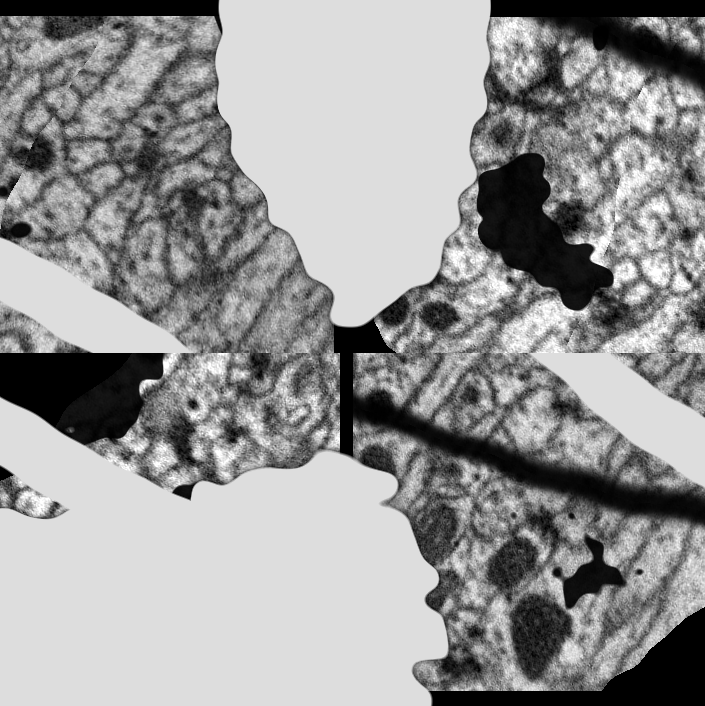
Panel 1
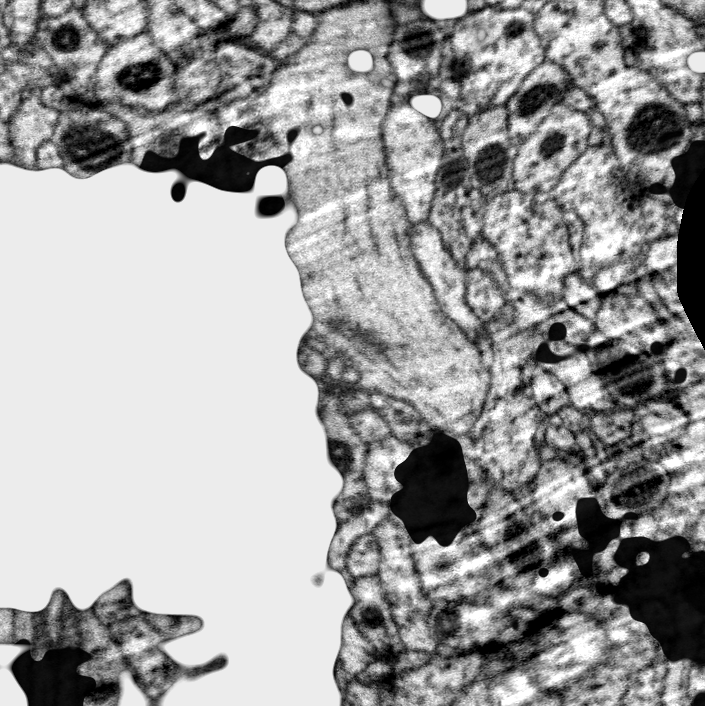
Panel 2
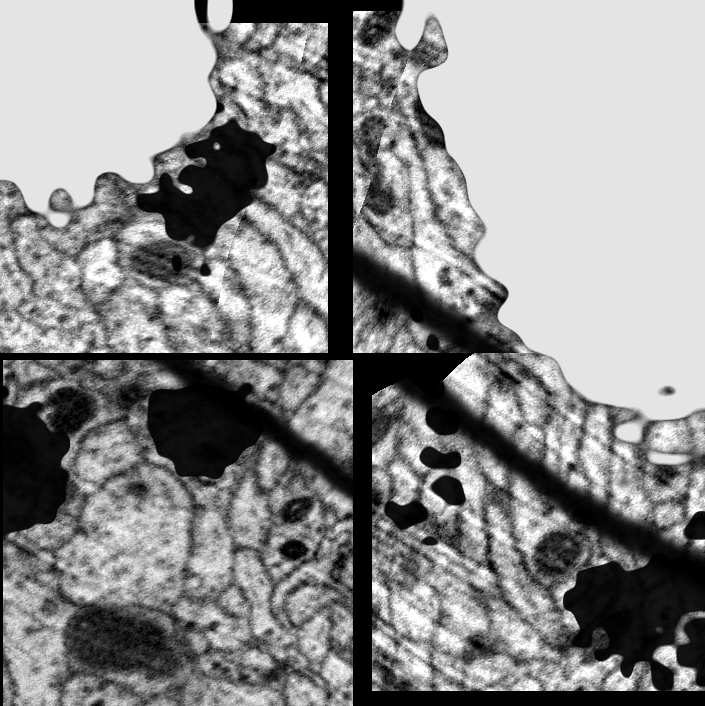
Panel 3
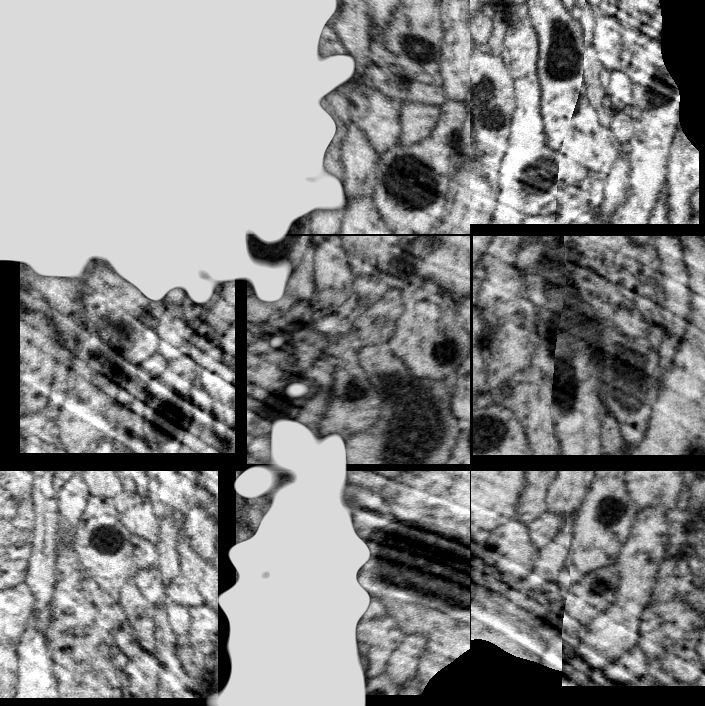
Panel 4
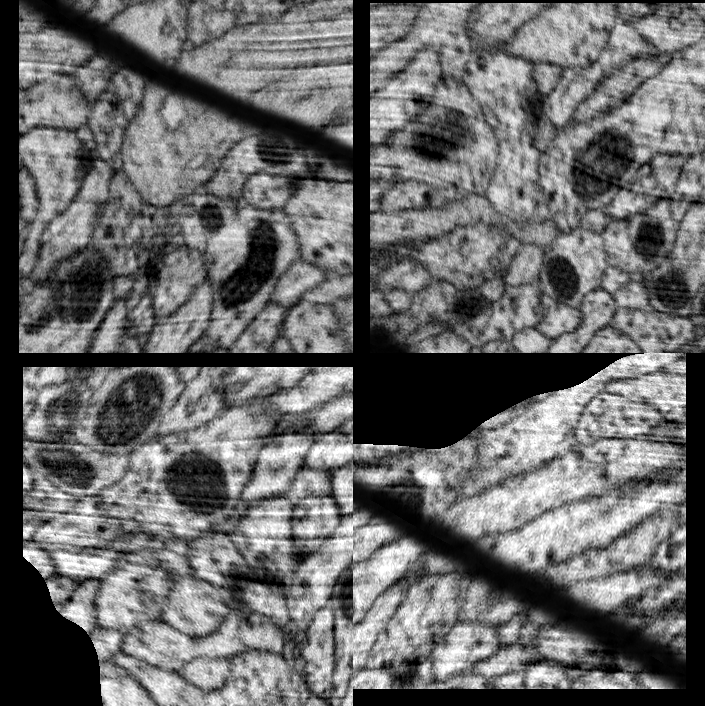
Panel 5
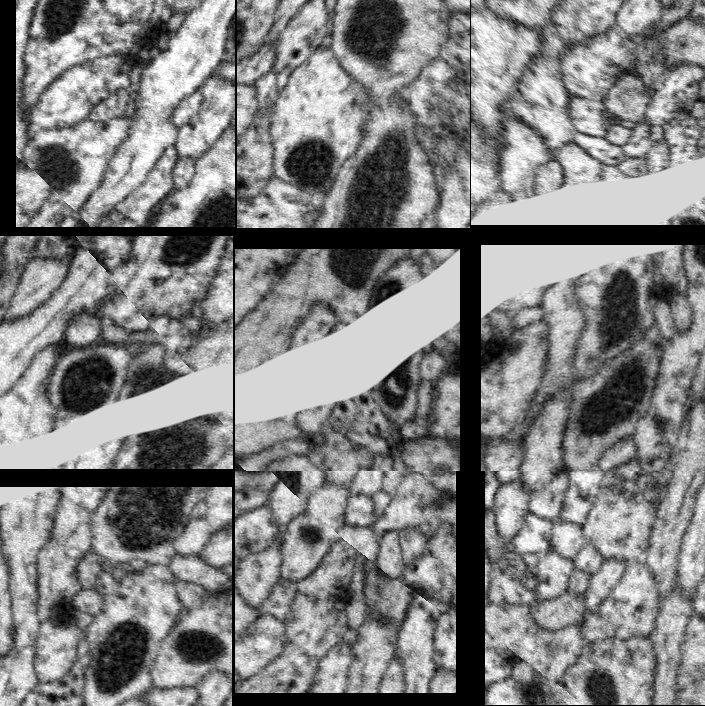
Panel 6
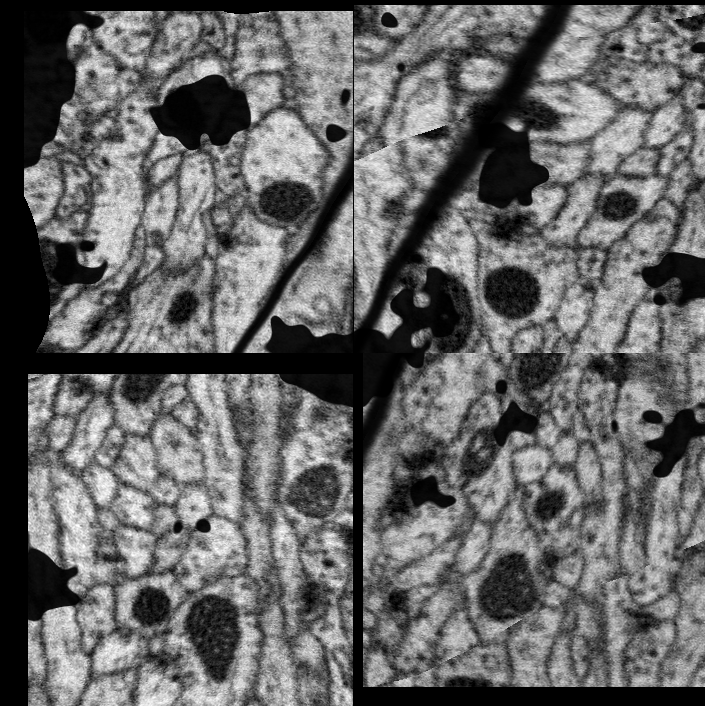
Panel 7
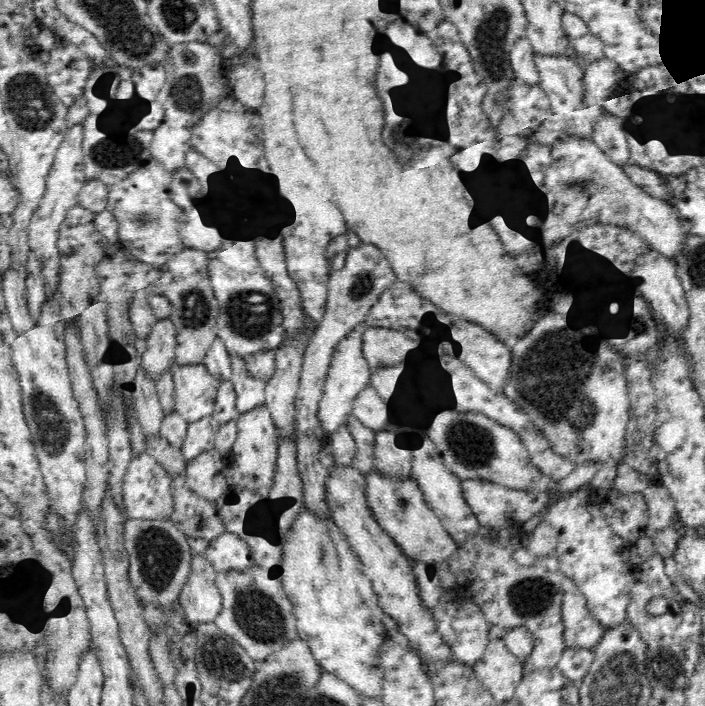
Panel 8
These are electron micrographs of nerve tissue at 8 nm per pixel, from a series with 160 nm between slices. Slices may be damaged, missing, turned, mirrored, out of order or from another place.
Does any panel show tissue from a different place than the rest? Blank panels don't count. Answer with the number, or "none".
none

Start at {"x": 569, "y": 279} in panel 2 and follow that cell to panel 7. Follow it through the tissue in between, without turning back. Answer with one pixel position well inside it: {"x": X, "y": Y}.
{"x": 159, "y": 208}

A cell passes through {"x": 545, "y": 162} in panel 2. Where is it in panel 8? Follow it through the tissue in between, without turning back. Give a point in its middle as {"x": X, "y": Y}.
{"x": 545, "y": 32}

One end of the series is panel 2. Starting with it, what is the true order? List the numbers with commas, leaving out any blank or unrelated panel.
2, 5, 8, 7, 6, 4, 3, 1

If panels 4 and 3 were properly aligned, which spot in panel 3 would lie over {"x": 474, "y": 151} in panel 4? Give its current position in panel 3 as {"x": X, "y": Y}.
{"x": 387, "y": 250}

